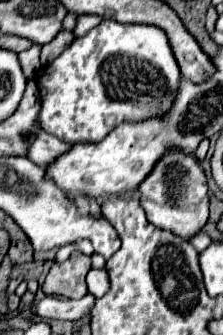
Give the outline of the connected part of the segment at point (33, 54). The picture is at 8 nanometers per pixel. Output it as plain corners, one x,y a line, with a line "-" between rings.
34,44
30,50
24,50
18,54
18,60
22,64
22,70
27,79
33,79
40,72
40,46

